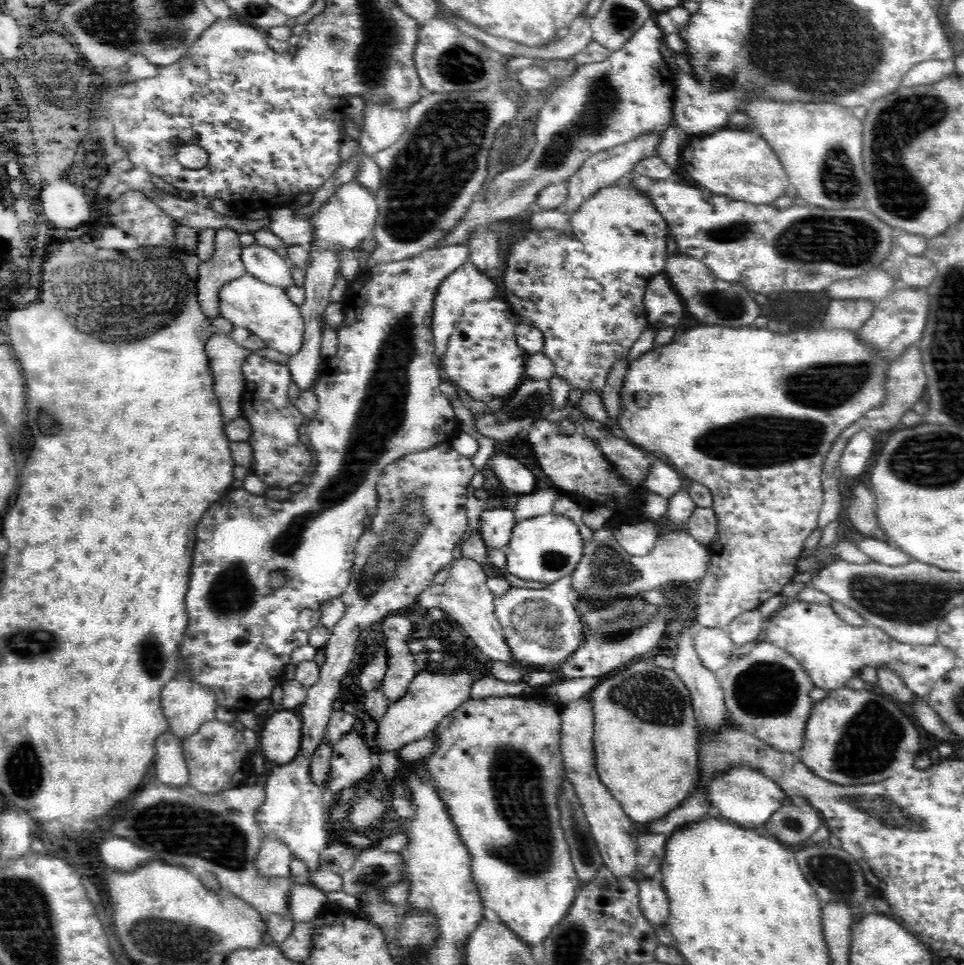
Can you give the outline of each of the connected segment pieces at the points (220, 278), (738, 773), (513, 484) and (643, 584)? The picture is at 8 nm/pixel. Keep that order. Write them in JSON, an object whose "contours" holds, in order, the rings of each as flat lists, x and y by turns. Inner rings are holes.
{"contours":[[[226,225,217,229,214,252,207,260,200,262,197,278,197,299,200,310,207,318,221,316,219,288,246,274,242,248,239,232]],[[748,766,730,767,724,774,712,779,705,796,710,806,718,811,719,818,738,822,746,828,758,828,768,822,770,816,788,802,788,796,780,785]],[[496,450,496,454,492,455,489,462,494,476,508,493,524,496,537,491,536,479,532,471,510,454]],[[665,523,656,528,657,539,650,554,645,556,632,556,624,551,615,539,608,525,594,530,593,538,584,547,582,562,572,571,570,588,581,598,589,598,593,602,604,604,612,598,626,598,637,596,642,590,650,590,658,585,666,584,671,580,695,585,707,575,710,565,711,551,704,548,687,528,668,529]]]}

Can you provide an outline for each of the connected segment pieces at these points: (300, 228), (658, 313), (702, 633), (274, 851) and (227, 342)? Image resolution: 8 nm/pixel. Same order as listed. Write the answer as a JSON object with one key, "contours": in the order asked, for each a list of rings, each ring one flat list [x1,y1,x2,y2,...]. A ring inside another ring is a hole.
{"contours":[[[288,207,269,211,268,216,270,216,270,224,264,230,278,235,284,246,307,246,312,242,312,236,314,236,314,223,312,223,312,220,298,218,293,210]],[[664,271,648,278,643,303,648,324,654,327,656,332,678,324,685,310,682,299,674,290,670,277]],[[702,627,693,637,698,658,708,670,716,671,731,661,732,650,737,648,729,633,722,627]],[[265,838,256,856,255,866,262,876,286,877,290,873,292,857,292,851,282,839]],[[227,334,210,335,205,342,206,356,214,378,214,392,222,408,224,422,241,417,241,396,245,378,241,374,244,356,252,350,238,346]]]}

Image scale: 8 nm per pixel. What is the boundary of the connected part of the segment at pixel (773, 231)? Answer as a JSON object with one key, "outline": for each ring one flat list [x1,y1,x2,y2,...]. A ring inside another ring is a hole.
{"outline":[[634,175,630,176,630,180,630,184,636,185,638,188,643,188,651,196,652,203,656,205,656,209,660,211,663,218,666,218,669,232,674,237,676,244,678,244,678,250,681,254,691,256,692,259,704,263,716,278,725,280,726,282,741,284,744,288,748,288,748,291,752,290,756,294,766,295,770,294,770,292,788,292,788,290,794,290,794,292,818,292,818,290,824,290,825,287,830,286,832,282,858,278,868,271,878,269,878,266,891,254,890,249,896,244,894,238,900,232,900,230,895,230,892,226,882,223,876,215,873,215,867,209,854,210,854,208,840,208,840,210,826,210,826,208,816,208,816,206,790,206,790,208,778,210,778,208,772,208,772,206,768,206,767,204,754,204,744,200,734,200,708,190,704,194,702,190,698,190,698,187,686,186,685,182,680,182,676,178,671,180,654,180,647,176]]}

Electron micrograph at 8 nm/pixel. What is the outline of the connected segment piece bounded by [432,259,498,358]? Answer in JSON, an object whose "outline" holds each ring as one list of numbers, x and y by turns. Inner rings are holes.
{"outline":[[468,259,460,268,444,279,436,292,434,313,432,314,432,334,436,341,436,354,442,358,448,346,449,336,453,333,456,320,460,318,464,305,472,301,490,300,498,297,498,280,492,280,486,272,480,271,476,264]]}

